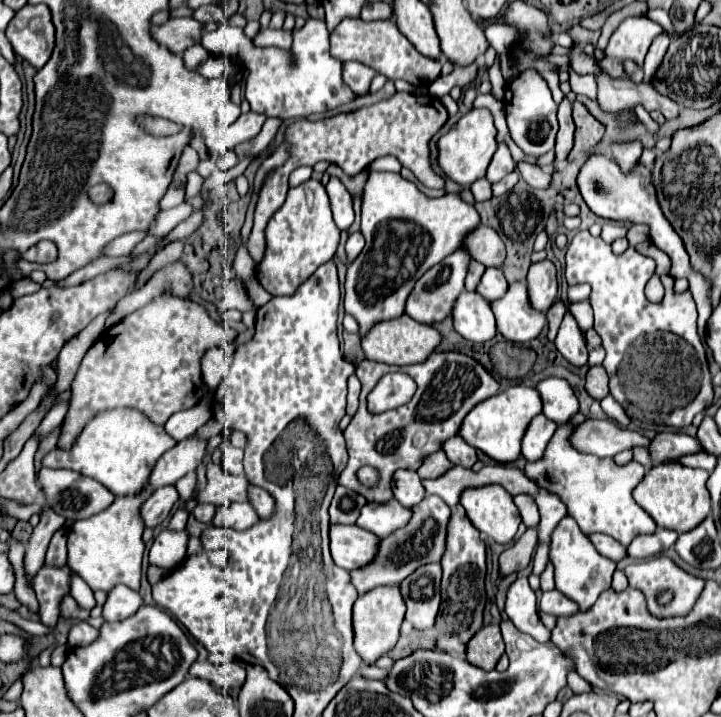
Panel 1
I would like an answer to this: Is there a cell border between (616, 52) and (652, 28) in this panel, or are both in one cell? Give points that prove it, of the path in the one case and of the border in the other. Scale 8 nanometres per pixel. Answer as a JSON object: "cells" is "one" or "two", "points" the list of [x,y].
{"cells":"one","points":[[634,43]]}

